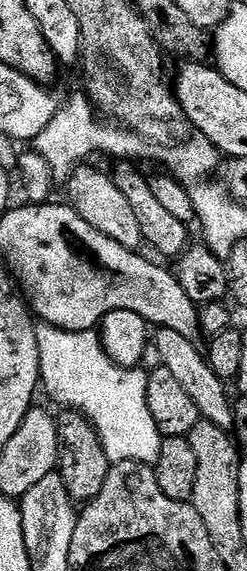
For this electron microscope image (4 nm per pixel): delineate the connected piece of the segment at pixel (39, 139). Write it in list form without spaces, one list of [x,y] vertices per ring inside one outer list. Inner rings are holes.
[[[78,92],[69,98],[69,103],[62,105],[57,114],[37,136],[31,141],[34,151],[47,160],[53,173],[53,181],[57,184],[68,183],[69,177],[78,165],[84,163],[92,154],[110,154],[113,160],[137,160],[137,157],[147,149],[144,138],[126,130],[117,124],[96,122],[94,107],[84,93]],[[109,125],[109,126],[104,126]]]

